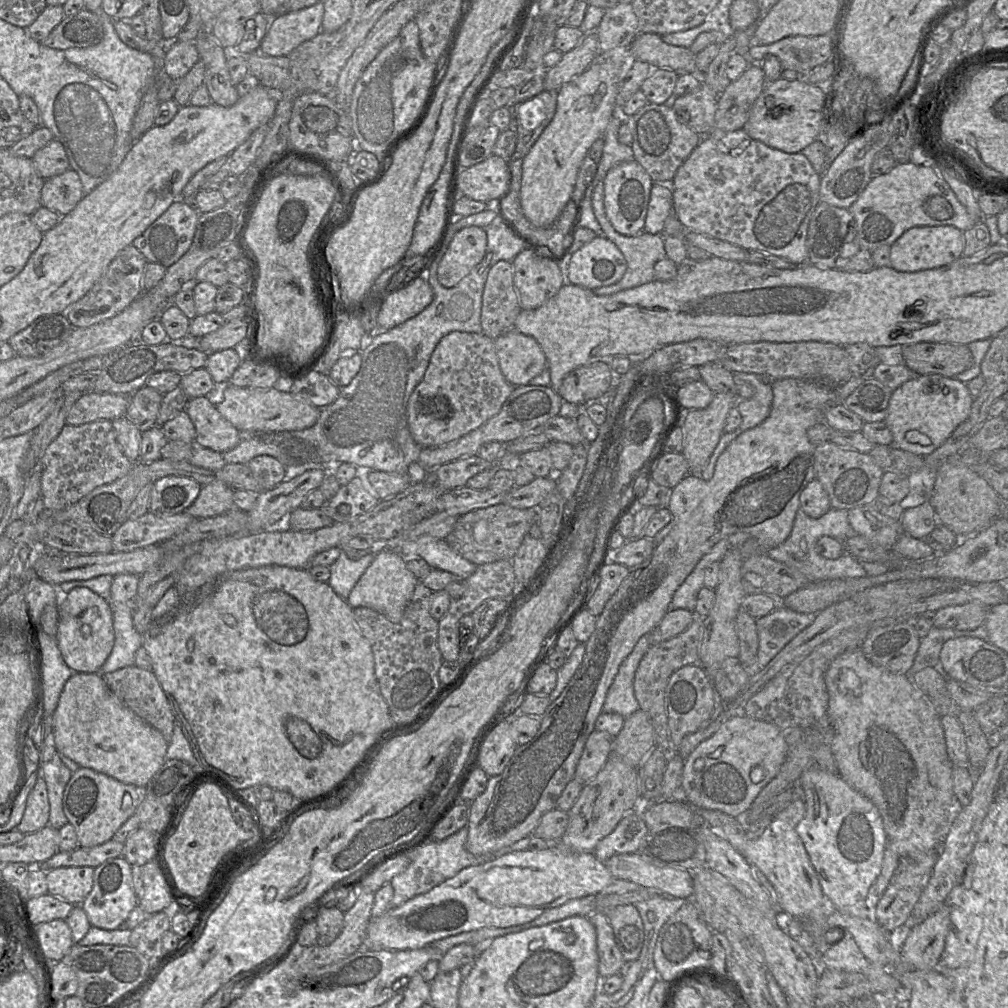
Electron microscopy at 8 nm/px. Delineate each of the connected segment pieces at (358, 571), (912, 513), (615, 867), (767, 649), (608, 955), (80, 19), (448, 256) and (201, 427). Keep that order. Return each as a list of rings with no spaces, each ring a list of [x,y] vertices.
[[[341,551],[337,560],[329,566],[330,578],[327,581],[331,588],[344,600],[347,600],[352,588],[360,579],[374,559],[374,554],[368,554],[358,561],[350,560]]]
[[[927,501],[920,506],[904,509],[900,523],[903,533],[916,539],[924,539],[939,522],[935,510]]]
[[[639,853],[614,855],[604,864],[616,879],[629,880],[646,888],[658,888],[672,897],[693,899],[692,871],[655,866],[646,862]]]
[[[780,604],[769,615],[755,619],[759,646],[756,667],[749,671],[764,669],[814,619],[815,614],[798,613]]]
[[[595,911],[588,917],[596,931],[600,979],[614,974],[622,974],[626,968],[626,962],[614,941],[613,930],[605,912]]]
[[[83,9],[75,15],[65,17],[40,43],[53,49],[66,50],[96,46],[103,38],[104,28],[100,17]]]
[[[468,226],[459,230],[439,263],[439,283],[445,288],[455,287],[482,261],[486,247],[487,234],[484,228]]]
[[[205,396],[189,399],[185,411],[195,426],[195,444],[199,446],[224,453],[233,449],[243,436]]]

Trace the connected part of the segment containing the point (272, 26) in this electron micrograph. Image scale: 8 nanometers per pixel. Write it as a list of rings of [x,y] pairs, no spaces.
[[[319,1],[310,7],[272,17],[259,52],[268,56],[288,56],[301,43],[323,32],[323,14],[324,4]]]

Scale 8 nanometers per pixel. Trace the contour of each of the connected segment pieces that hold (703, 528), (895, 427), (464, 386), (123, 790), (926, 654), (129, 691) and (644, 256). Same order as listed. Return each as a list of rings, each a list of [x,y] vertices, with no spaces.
[[[795,378],[773,380],[771,386],[773,401],[769,416],[761,424],[744,431],[730,443],[719,456],[712,479],[705,481],[689,473],[672,489],[668,503],[668,509],[672,514],[670,523],[653,538],[654,550],[651,557],[630,569],[629,575],[597,616],[595,629],[585,643],[585,654],[581,664],[562,693],[551,702],[544,715],[540,717],[538,732],[531,741],[517,746],[503,772],[489,777],[484,792],[469,803],[466,849],[470,853],[488,857],[512,845],[533,834],[542,816],[556,808],[557,799],[568,782],[574,778],[585,743],[595,730],[595,721],[602,713],[607,692],[621,663],[632,652],[639,639],[649,634],[661,622],[676,590],[716,543],[727,539],[730,548],[738,549],[742,558],[746,560],[752,555],[766,553],[789,537],[800,508],[800,495],[815,479],[816,446],[809,441],[807,431],[823,422],[824,412],[835,401],[835,391],[814,381]]]
[[[938,374],[913,375],[891,394],[887,415],[884,420],[893,436],[893,446],[912,454],[926,457],[941,446],[953,431],[970,415],[974,398],[967,384],[956,378],[948,378]]]
[[[459,331],[441,338],[422,381],[413,390],[407,404],[408,426],[417,444],[422,447],[445,445],[499,413],[515,387],[500,370],[494,340],[483,333]]]
[[[90,768],[72,773],[63,794],[63,810],[76,830],[79,847],[93,847],[111,840],[116,831],[135,814],[144,800],[143,792],[132,784],[120,782]]]
[[[984,623],[974,630],[955,630],[933,626],[929,633],[921,639],[913,666],[908,675],[913,675],[927,667],[935,668],[944,674],[939,660],[941,648],[949,639],[958,637],[976,637],[989,642],[988,632]]]
[[[132,665],[103,674],[102,677],[107,687],[121,702],[145,722],[159,730],[169,745],[175,724],[175,715],[168,697],[152,670]]]
[[[603,181],[599,182],[592,193],[592,208],[594,215],[600,224],[600,227],[607,239],[613,242],[619,250],[622,252],[627,269],[623,277],[616,283],[609,286],[602,286],[595,290],[592,290],[594,294],[598,296],[606,296],[617,293],[622,290],[634,288],[648,282],[655,280],[654,265],[659,260],[666,258],[666,252],[664,249],[664,242],[660,234],[650,234],[645,231],[640,232],[636,236],[625,236],[618,233],[610,221],[608,220],[604,208],[604,184]]]

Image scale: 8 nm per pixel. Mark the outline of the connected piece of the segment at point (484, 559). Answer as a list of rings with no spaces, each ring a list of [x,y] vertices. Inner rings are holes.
[[[503,503],[497,504],[458,517],[445,540],[454,551],[478,566],[499,560],[512,560],[535,522],[537,508],[518,509]]]

